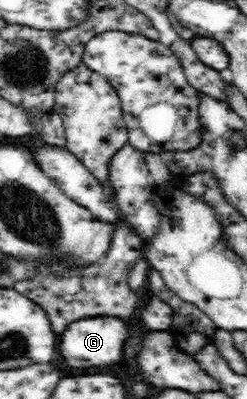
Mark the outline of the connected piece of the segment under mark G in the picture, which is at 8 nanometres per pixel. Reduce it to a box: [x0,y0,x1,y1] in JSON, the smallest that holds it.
[60,316,128,368]

